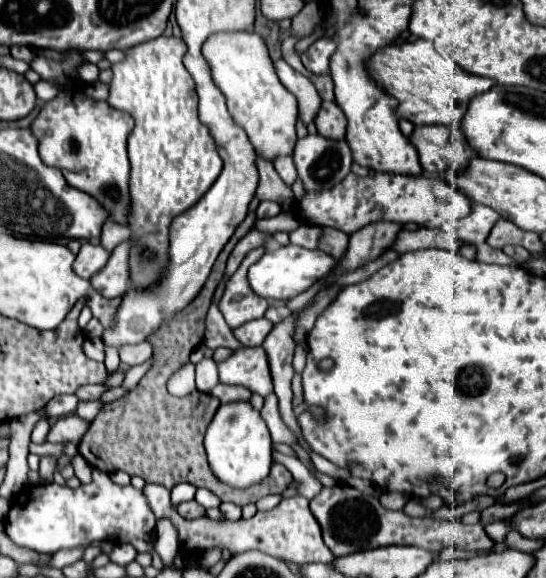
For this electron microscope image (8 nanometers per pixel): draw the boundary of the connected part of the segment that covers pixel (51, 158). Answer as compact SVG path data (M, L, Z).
M79 50L63 52L61 60L37 56L31 62L43 80L55 82L61 90L59 94L45 102L31 122L29 130L39 142L39 156L47 166L55 166L63 172L65 180L93 198L111 212L111 220L127 224L129 210L129 160L127 160L127 138L133 130L133 118L127 112L111 108L105 100L93 100L87 94L77 94L73 98L73 82L79 80L77 68L85 64Z

